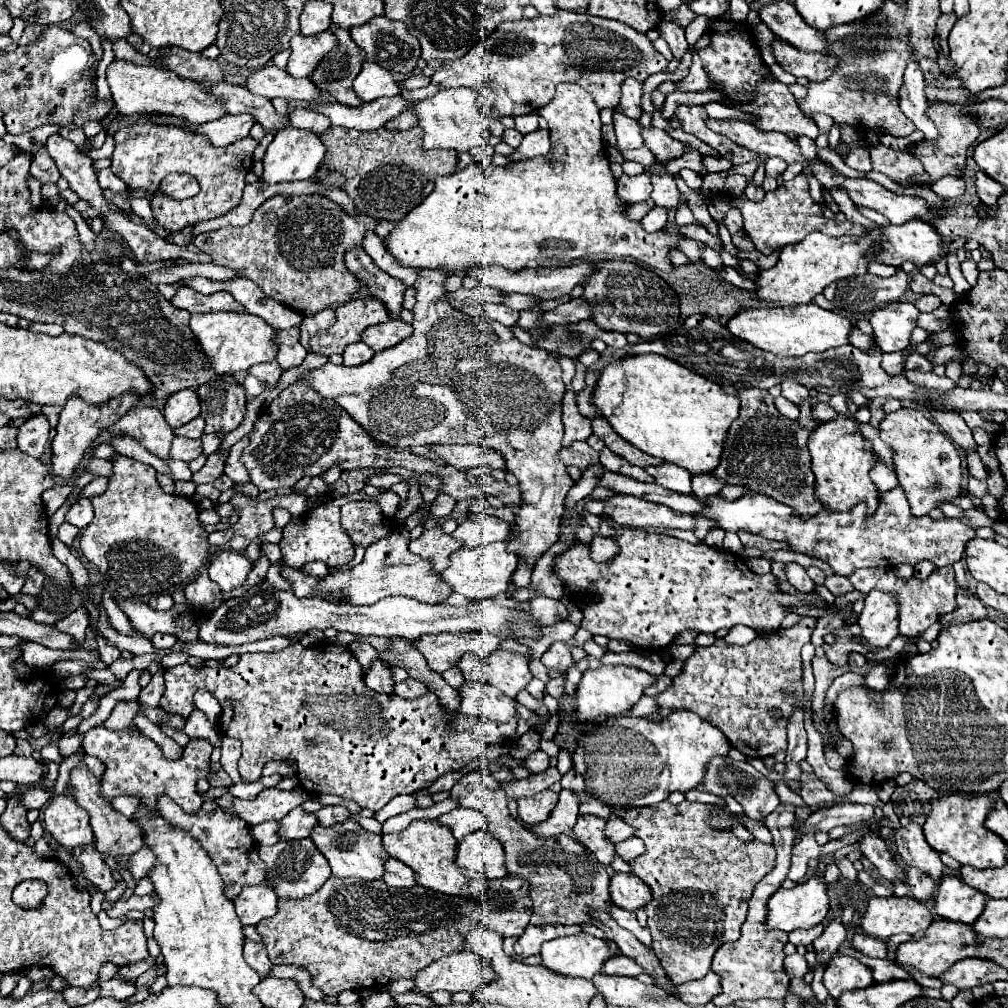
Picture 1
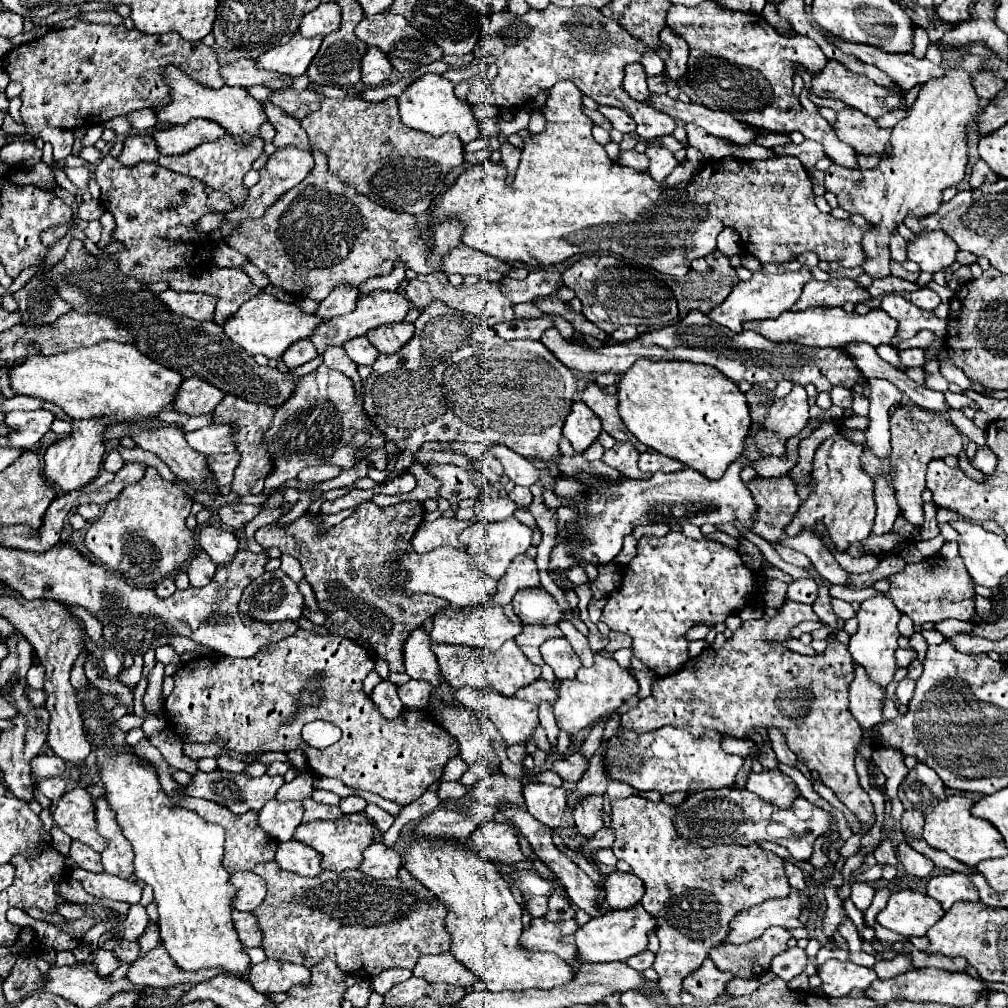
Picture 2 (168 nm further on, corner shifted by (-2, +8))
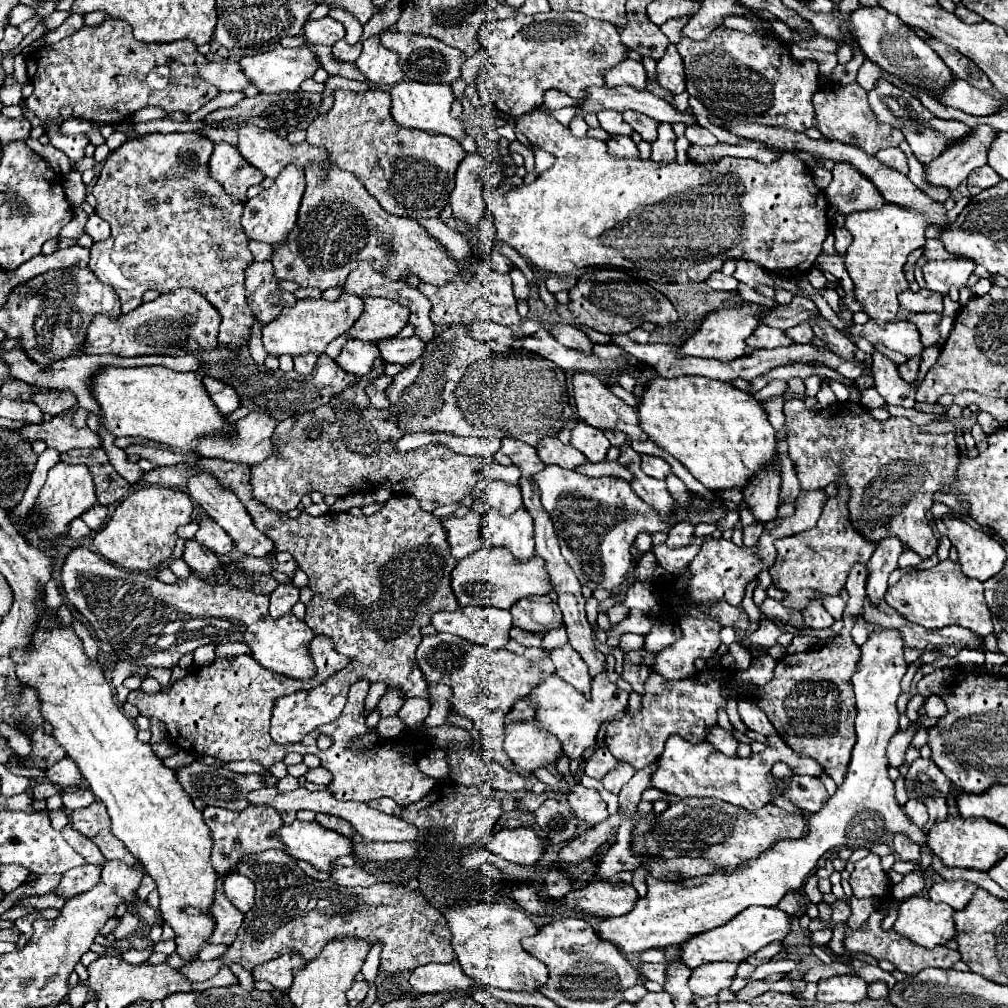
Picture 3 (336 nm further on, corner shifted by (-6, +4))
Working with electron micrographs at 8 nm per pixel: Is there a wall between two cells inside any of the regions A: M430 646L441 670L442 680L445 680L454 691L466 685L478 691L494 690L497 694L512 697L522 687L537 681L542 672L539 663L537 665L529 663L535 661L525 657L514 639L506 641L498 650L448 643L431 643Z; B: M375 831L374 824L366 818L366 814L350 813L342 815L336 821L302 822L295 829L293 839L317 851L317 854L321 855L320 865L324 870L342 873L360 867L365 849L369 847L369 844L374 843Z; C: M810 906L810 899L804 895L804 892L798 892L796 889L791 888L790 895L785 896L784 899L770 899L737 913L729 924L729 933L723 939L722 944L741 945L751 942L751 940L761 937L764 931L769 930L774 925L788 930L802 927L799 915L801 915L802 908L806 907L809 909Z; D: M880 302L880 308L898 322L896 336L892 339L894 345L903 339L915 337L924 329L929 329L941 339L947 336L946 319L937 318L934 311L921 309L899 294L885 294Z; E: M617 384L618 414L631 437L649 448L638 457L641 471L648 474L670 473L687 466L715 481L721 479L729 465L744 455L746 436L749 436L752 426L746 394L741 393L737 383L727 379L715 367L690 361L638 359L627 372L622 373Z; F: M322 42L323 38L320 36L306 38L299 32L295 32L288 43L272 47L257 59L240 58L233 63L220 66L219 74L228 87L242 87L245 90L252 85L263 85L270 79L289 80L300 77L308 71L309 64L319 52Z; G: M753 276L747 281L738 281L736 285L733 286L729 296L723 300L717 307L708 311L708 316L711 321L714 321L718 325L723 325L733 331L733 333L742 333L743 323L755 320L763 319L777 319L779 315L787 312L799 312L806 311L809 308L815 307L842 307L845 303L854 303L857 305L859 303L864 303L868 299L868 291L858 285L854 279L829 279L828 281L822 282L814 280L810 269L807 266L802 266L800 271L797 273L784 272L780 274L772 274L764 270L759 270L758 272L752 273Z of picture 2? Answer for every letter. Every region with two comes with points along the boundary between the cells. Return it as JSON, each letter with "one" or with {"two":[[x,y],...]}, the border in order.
{"A":"one","B":"one","C":"one","D":"one","E":{"two":[[649,448],[680,460],[686,465]]},"F":{"two":[[252,59],[253,64],[258,68],[274,70],[291,78]]},"G":{"two":[[813,280],[810,280],[802,288],[799,297],[787,309]]}}

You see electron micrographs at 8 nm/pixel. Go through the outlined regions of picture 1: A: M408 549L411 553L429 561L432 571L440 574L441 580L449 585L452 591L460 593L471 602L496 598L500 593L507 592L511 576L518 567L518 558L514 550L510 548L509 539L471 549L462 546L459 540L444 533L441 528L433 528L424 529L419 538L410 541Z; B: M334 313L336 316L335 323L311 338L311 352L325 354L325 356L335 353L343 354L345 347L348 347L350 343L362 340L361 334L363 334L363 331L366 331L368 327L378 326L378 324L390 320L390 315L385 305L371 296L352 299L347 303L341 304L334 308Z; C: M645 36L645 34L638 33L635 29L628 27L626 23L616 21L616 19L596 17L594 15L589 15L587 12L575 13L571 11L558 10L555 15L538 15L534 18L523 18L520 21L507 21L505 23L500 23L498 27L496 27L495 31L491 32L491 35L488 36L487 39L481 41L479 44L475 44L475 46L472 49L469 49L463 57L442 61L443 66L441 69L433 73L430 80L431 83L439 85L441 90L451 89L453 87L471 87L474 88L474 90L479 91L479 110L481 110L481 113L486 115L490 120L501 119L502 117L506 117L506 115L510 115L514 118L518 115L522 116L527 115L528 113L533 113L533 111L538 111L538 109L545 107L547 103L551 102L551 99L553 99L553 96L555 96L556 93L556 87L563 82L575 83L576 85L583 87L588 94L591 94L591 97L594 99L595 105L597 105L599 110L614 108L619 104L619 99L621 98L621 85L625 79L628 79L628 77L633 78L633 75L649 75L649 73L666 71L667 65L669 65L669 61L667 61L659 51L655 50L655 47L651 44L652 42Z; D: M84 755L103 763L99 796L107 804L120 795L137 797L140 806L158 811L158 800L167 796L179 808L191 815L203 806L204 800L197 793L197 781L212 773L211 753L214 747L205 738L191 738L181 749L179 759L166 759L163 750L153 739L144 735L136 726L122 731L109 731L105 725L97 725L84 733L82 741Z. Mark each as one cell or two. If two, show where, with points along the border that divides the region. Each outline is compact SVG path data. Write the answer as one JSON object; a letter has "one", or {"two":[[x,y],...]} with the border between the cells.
{"A":{"two":[[461,545],[448,558],[448,564],[439,573]]},"B":"one","C":"one","D":"one"}

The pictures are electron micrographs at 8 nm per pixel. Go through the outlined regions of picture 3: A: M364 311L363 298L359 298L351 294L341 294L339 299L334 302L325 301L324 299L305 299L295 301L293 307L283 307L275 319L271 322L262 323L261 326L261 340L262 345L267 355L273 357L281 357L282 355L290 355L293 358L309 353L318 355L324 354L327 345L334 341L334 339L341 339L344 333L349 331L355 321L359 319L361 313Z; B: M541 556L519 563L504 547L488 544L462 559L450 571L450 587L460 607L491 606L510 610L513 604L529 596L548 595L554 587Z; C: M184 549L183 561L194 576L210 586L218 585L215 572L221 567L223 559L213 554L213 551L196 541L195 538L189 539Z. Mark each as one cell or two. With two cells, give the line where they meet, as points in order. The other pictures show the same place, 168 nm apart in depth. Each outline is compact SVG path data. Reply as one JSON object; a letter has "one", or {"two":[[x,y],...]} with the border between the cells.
{"A":"one","B":"one","C":"one"}

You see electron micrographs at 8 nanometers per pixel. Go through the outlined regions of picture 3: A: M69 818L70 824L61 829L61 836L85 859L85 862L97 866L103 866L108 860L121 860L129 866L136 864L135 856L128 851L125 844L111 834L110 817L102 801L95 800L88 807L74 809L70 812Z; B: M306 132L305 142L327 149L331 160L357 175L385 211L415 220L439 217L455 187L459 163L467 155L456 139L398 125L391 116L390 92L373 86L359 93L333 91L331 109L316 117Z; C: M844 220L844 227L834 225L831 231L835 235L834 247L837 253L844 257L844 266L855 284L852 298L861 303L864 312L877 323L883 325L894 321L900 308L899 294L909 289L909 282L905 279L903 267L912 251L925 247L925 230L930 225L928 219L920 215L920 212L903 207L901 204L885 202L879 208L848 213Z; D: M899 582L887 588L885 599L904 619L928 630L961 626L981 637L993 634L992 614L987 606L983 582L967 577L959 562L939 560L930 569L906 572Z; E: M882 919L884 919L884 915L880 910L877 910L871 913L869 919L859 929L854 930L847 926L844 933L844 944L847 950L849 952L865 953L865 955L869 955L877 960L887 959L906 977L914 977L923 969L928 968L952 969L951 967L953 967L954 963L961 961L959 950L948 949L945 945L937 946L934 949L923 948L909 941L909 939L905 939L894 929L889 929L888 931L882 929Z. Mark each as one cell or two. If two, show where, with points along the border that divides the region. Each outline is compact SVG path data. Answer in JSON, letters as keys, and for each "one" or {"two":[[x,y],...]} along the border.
{"A":{"two":[[70,823],[76,830],[84,834],[107,860]]},"B":"one","C":{"two":[[844,226],[852,236],[852,240],[844,251],[843,256]]},"D":"one","E":"one"}

